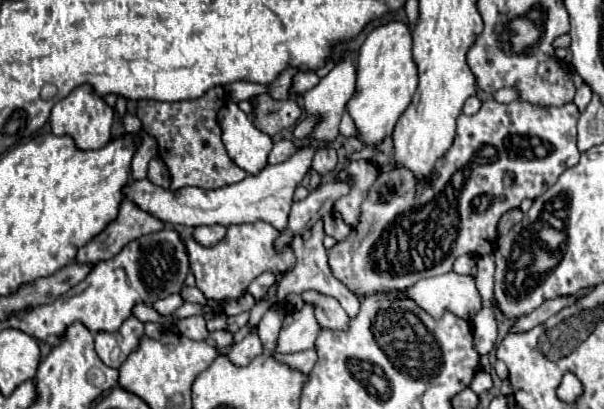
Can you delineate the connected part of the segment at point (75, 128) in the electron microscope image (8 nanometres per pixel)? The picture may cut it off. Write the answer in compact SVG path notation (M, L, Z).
M82 84L74 88L66 98L54 104L50 114L50 126L56 136L72 136L78 148L82 150L98 150L110 140L112 118L114 118L114 110L104 102L104 98L98 96L90 84Z

